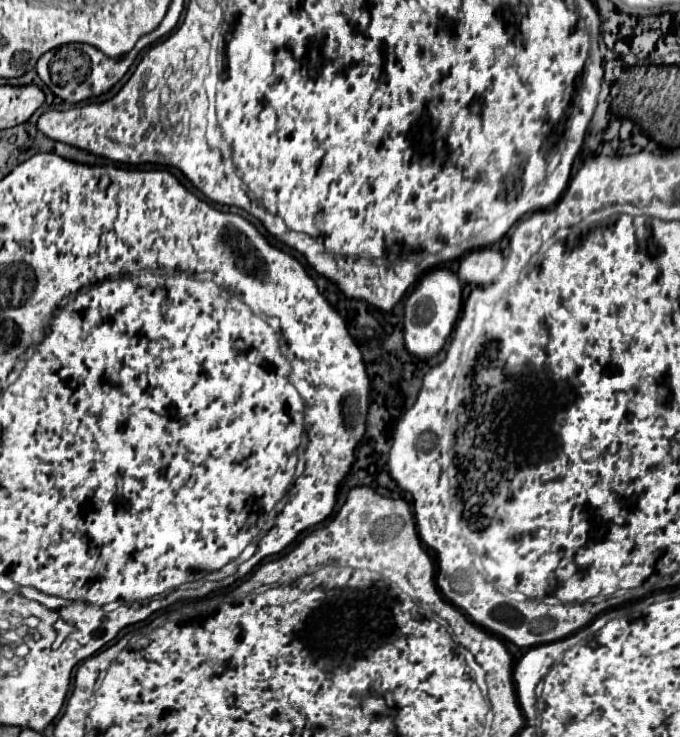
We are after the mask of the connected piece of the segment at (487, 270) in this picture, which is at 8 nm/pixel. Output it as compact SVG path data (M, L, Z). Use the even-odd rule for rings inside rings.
M482 248L482 250L472 250L460 260L456 276L460 278L460 282L486 286L496 280L502 268L504 268L502 254L494 248Z

